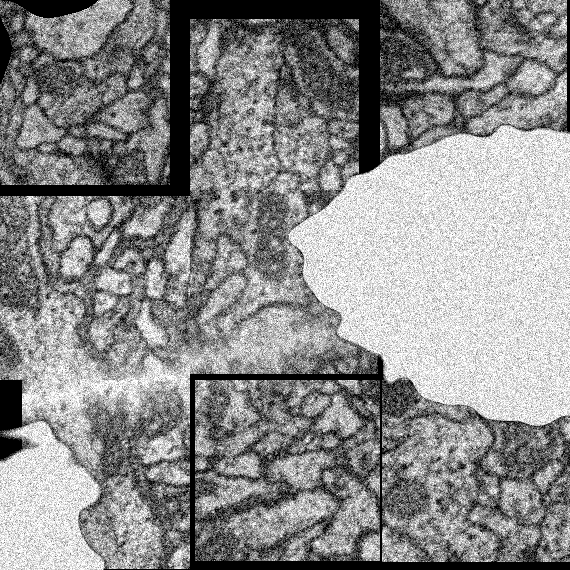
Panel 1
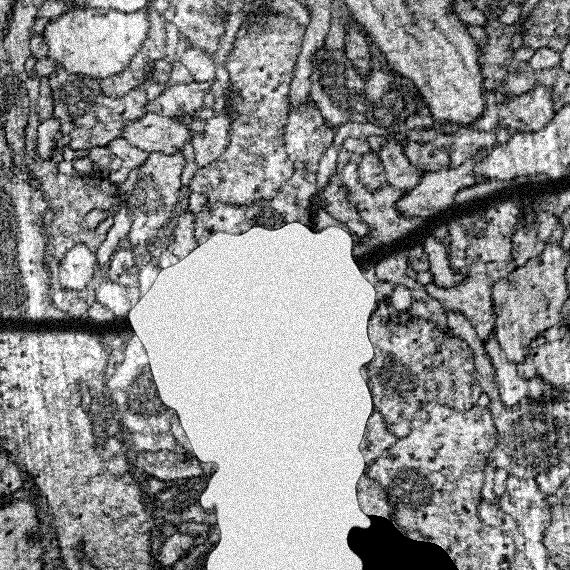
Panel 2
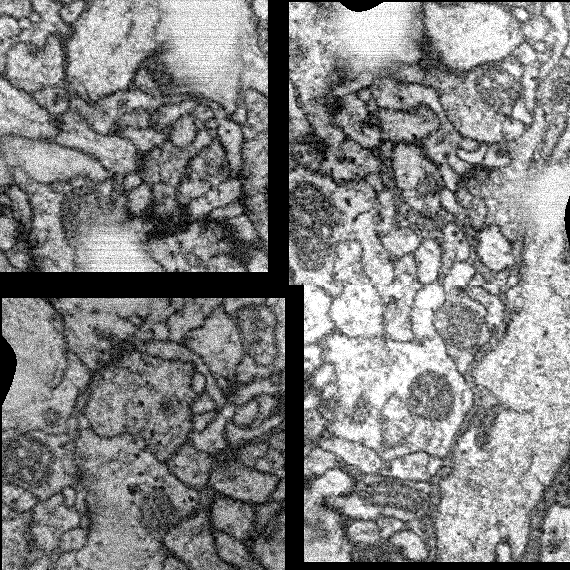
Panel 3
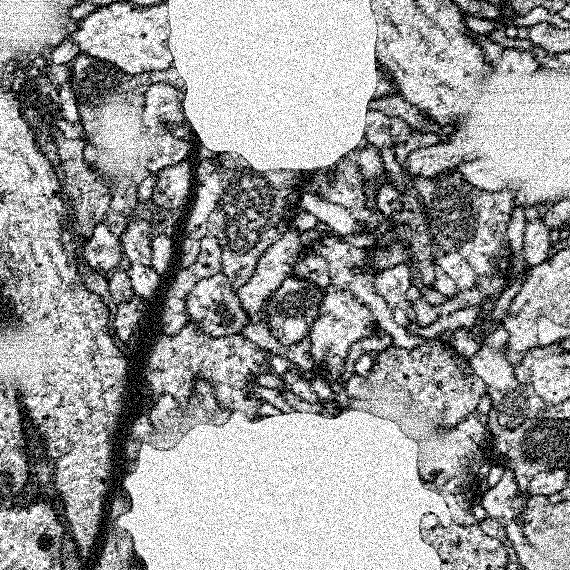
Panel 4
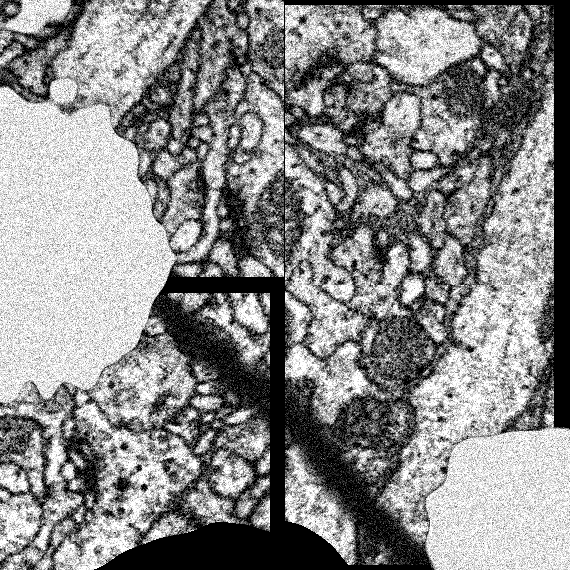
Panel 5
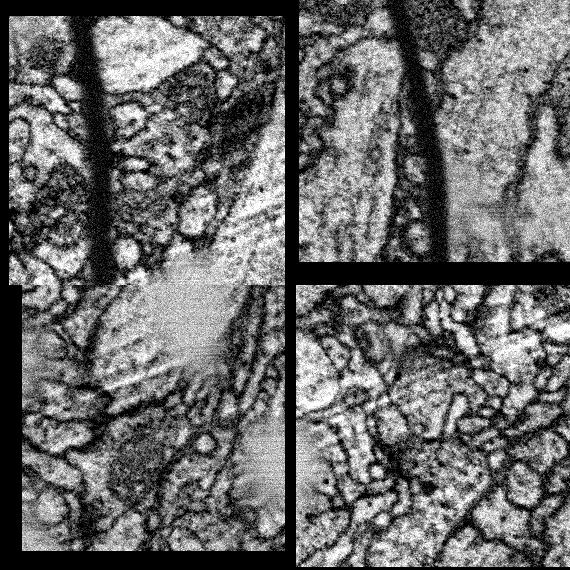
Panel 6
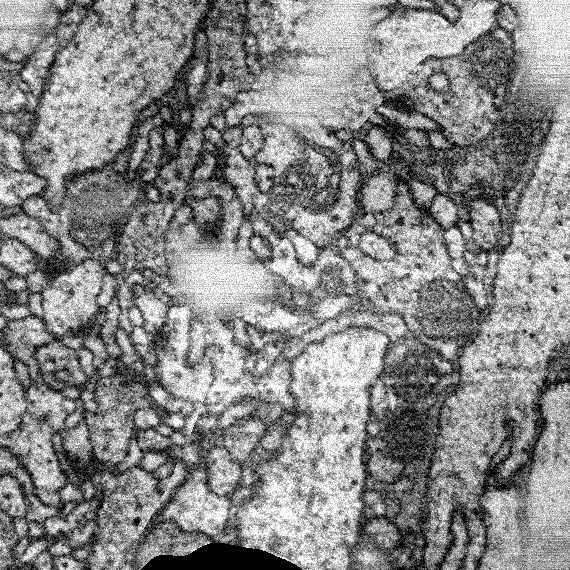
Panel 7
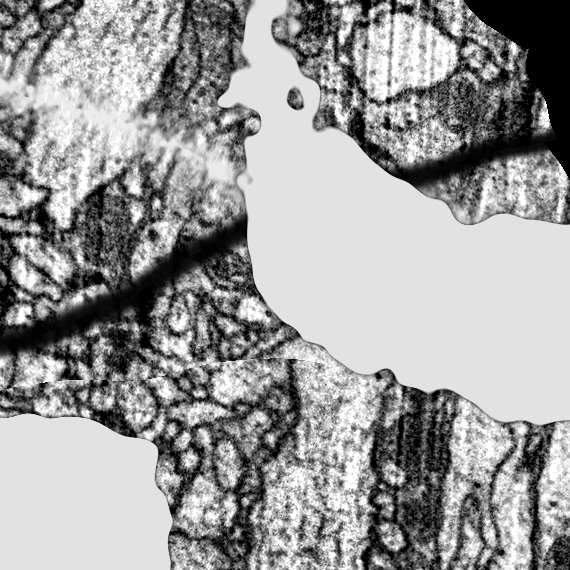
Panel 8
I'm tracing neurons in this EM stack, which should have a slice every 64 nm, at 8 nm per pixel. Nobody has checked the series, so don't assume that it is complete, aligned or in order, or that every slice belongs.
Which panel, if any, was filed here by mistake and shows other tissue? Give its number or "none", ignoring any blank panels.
none

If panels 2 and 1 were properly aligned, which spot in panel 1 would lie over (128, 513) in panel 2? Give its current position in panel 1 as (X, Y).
(140, 523)

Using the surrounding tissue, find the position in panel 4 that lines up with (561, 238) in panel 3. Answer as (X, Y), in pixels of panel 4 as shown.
(27, 240)

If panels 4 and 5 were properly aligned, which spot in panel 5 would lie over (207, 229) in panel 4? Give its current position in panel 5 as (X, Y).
(310, 255)

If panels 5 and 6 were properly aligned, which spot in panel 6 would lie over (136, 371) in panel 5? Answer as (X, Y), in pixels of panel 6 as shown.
(432, 380)

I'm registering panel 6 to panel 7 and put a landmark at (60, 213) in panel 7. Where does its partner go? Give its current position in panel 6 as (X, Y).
(100, 462)

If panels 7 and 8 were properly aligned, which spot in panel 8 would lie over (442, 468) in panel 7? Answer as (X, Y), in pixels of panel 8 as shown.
(454, 470)

